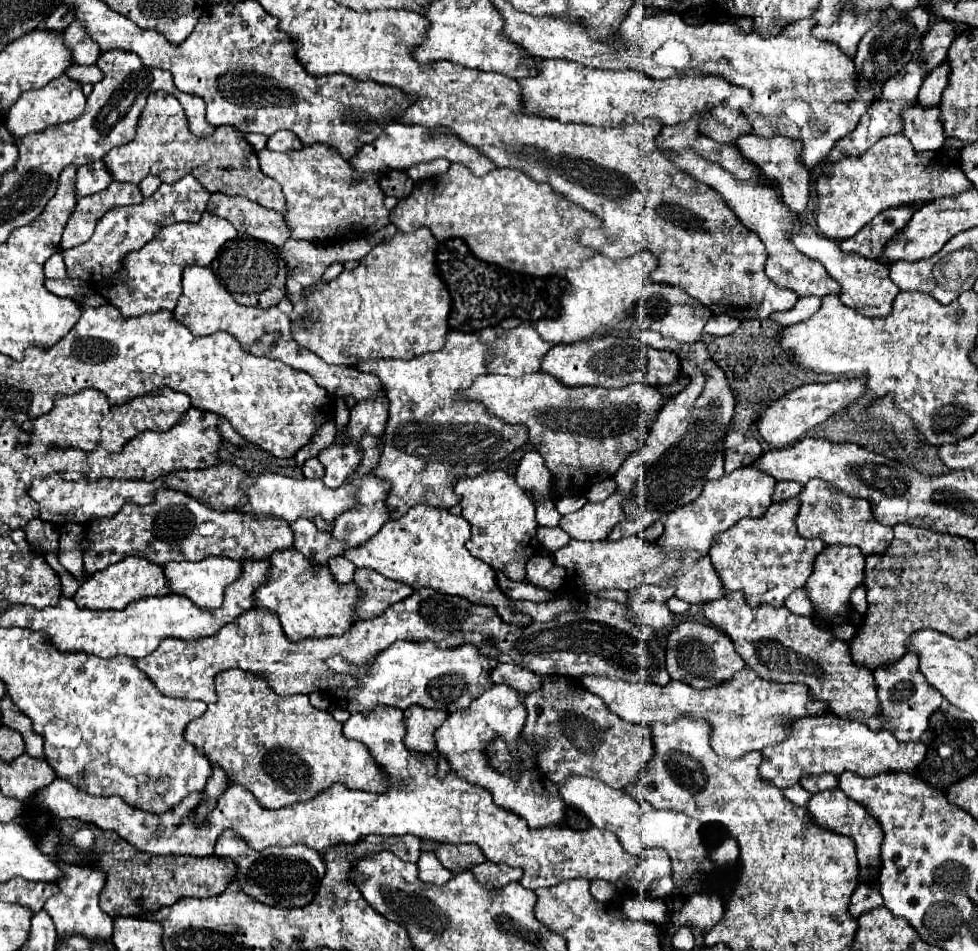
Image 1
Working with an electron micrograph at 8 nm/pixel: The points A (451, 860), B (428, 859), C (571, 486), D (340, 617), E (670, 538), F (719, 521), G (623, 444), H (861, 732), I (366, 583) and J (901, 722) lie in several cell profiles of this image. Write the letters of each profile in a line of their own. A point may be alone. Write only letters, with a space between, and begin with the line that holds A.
A
B
C G
D
E F
H
I
J

